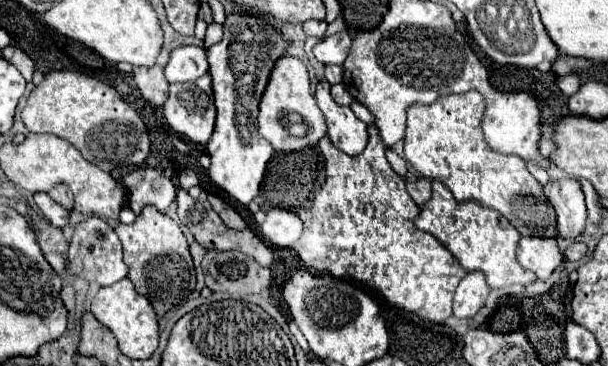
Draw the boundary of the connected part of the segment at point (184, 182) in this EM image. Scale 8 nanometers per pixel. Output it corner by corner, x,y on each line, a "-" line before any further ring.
181,171
177,177
179,177
179,189
183,191
189,191
191,187
199,185
199,177
193,171

